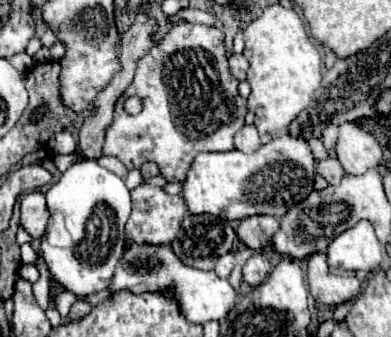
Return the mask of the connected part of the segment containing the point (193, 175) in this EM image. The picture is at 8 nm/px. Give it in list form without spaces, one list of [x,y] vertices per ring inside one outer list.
[[[291,134],[277,136],[253,154],[239,150],[199,154],[183,182],[183,198],[191,214],[213,214],[227,220],[243,220],[255,214],[281,218],[315,188],[315,156],[309,142]]]

